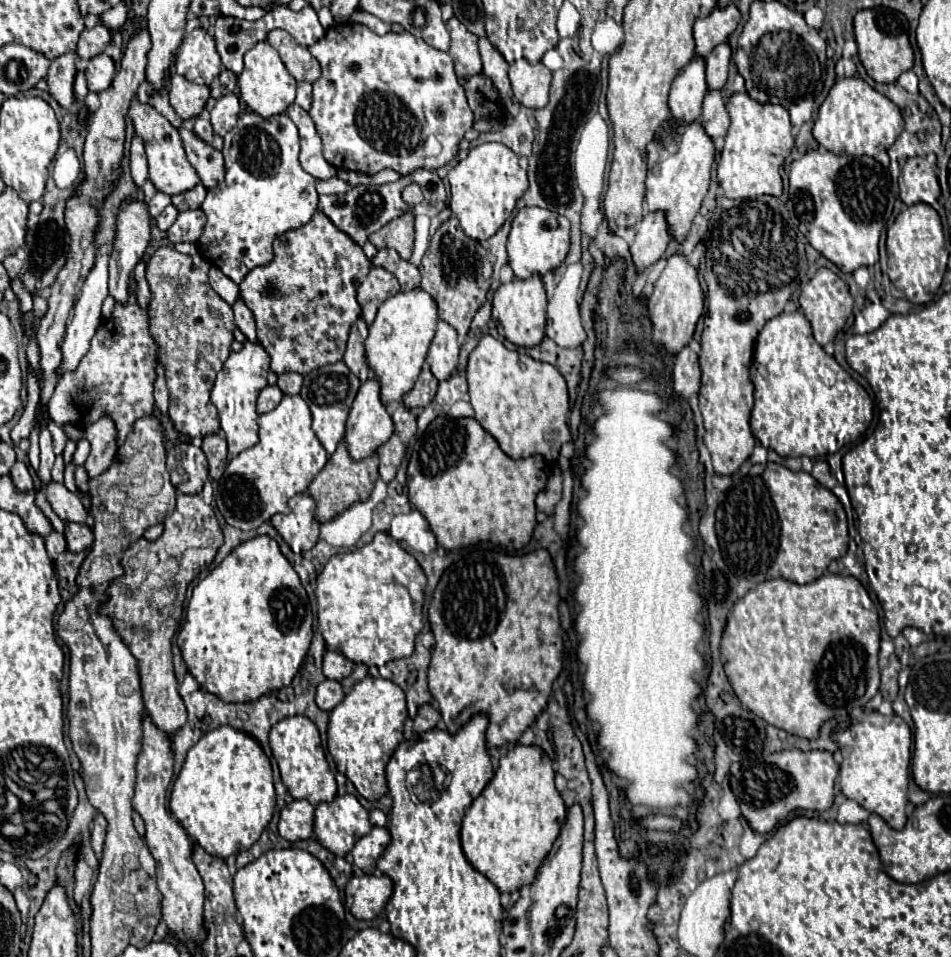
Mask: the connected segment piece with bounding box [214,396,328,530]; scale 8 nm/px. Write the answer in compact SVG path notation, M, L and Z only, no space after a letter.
M284 396L282 402L272 412L262 414L258 418L258 426L260 426L260 442L230 460L226 472L218 480L216 494L214 494L220 514L224 516L224 520L230 526L234 526L238 530L256 530L260 524L268 522L274 514L278 514L278 512L288 514L288 500L296 494L306 492L310 482L314 480L314 476L328 462L328 454L312 430L310 408L300 396Z

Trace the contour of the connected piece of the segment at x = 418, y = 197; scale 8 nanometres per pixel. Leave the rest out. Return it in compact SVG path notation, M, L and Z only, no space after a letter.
M408 184L404 190L402 190L402 198L406 204L420 204L424 200L422 196L422 188L418 184Z

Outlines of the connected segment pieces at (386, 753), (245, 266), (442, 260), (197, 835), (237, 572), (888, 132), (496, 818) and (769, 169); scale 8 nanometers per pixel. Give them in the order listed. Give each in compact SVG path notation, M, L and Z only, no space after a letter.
M372 676L356 682L352 692L330 712L328 752L332 754L338 772L346 774L358 794L370 802L388 794L386 764L394 754L394 748L404 740L406 718L406 696L402 688L390 680Z
M244 112L238 118L238 124L224 136L222 154L226 164L226 178L222 184L208 190L206 200L202 202L202 210L208 222L196 246L204 260L220 268L236 284L240 284L252 268L270 264L274 258L272 242L282 232L302 228L318 210L318 192L314 186L316 180L298 164L298 144L298 128L294 128L294 122L286 114L262 118L256 112Z
M452 216L444 222L430 240L430 246L420 262L420 288L428 292L438 304L438 318L448 322L456 332L460 342L466 338L470 322L478 308L486 302L486 294L492 284L492 262L488 250L480 242L468 238L458 220Z
M220 726L190 748L170 794L170 812L210 856L228 858L252 848L270 824L276 804L272 766L258 742L242 730Z
M256 536L242 542L222 560L220 566L198 582L188 602L186 620L176 642L188 672L198 680L202 690L226 700L226 704L240 704L254 702L272 690L288 686L298 674L298 668L310 648L310 640L312 612L308 608L308 594L300 584L296 570L270 536Z
M842 78L832 86L822 102L812 134L820 146L834 154L878 156L880 150L888 150L896 142L902 130L904 122L896 104L860 78Z
M516 744L500 758L500 768L496 770L494 778L468 808L462 820L462 850L468 862L480 874L484 874L500 892L514 892L522 886L534 884L534 872L538 872L538 864L542 864L546 852L550 852L564 816L566 804L554 786L552 760L538 746Z
M738 92L738 94L730 96L726 110L730 114L730 128L726 134L724 150L720 154L720 162L718 162L718 180L720 180L724 194L728 198L756 198L762 194L780 196L782 194L780 166L794 148L792 122L790 122L788 110L780 104L758 104L756 100L750 100L750 96L746 96L746 92Z

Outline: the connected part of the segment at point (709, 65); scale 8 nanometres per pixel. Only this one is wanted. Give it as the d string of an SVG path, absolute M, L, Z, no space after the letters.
M724 42L712 50L706 58L706 84L708 90L722 90L728 78L728 64L730 64L730 46Z

